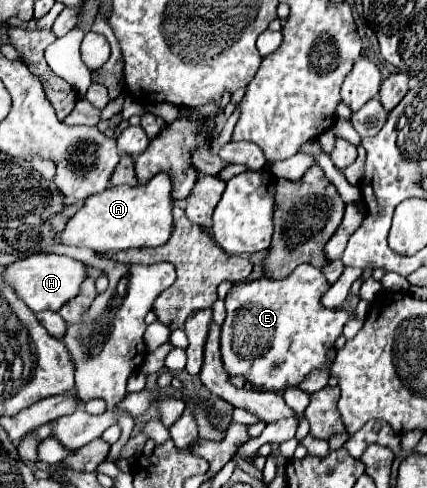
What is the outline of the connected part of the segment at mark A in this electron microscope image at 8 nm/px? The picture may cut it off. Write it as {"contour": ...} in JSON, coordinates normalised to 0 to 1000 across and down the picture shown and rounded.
{"contour":[[[370,355],[342,379],[253,383],[201,408],[197,424],[164,449],[145,473],[150,502],[206,506],[220,514],[295,514],[384,502],[403,482],[403,371],[389,355]]]}

